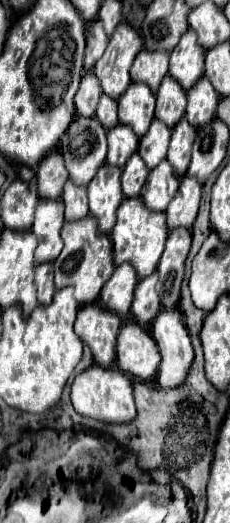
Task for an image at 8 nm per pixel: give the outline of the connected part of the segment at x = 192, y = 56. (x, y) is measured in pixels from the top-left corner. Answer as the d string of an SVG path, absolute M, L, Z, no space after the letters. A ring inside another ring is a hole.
M189 28L171 52L169 74L181 84L183 90L189 90L203 76L203 60L205 48L197 42L197 34Z

